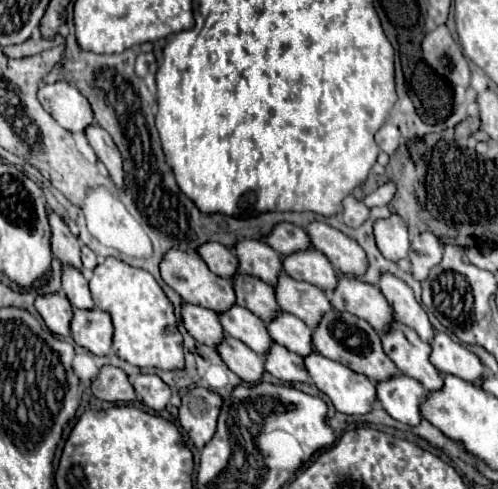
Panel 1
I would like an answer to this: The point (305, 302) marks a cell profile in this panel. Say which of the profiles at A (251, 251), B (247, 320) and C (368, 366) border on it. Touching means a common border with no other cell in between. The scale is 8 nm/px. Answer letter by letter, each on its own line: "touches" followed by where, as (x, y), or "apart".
A: touches (278, 279)
B: apart
C: touches (322, 318)

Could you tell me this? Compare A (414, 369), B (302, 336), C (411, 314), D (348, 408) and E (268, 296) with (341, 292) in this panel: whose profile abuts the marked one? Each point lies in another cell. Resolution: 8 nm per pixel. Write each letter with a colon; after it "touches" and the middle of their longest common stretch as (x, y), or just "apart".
A: touches (388, 331)
B: apart
C: touches (387, 301)
D: apart
E: apart

